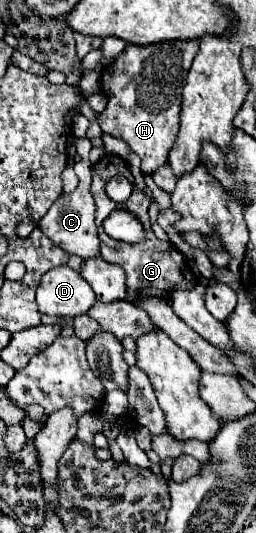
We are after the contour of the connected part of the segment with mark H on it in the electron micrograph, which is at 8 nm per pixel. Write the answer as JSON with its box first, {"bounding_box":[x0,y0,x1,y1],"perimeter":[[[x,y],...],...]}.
{"bounding_box":[99,39,199,173],"perimeter":[[[199,39],[161,41],[151,45],[127,45],[101,73],[101,89],[107,95],[107,109],[99,115],[103,133],[123,139],[139,157],[141,171],[153,173],[167,163],[169,149],[179,129],[179,105],[183,79],[197,53]]]}

